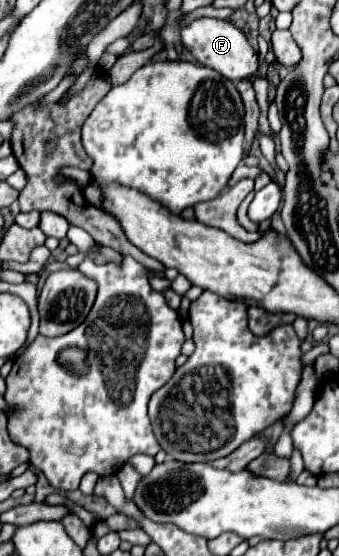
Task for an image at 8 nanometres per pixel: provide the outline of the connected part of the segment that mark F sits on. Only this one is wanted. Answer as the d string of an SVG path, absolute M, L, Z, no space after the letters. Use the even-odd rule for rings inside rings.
M200 17L180 29L180 39L182 39L182 45L186 47L186 51L192 57L196 57L198 63L216 69L218 73L222 73L224 77L228 77L232 81L254 75L258 69L256 51L250 47L246 35L238 27L234 27L230 21L214 19L214 17Z

